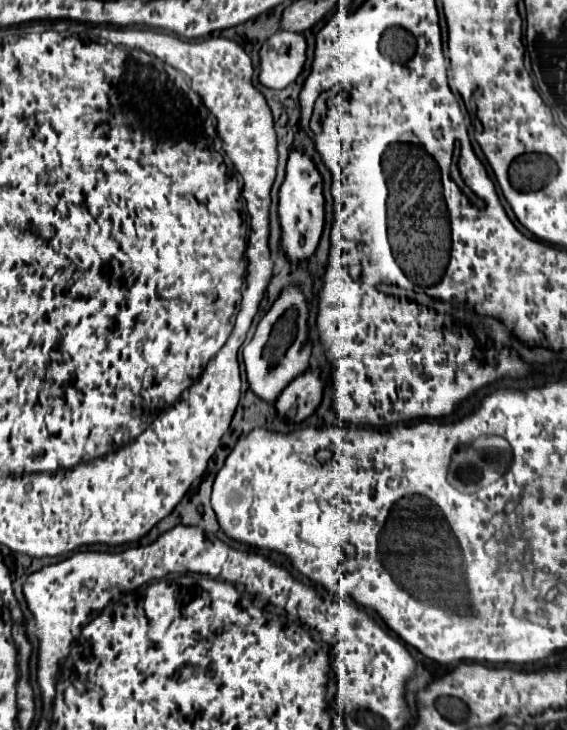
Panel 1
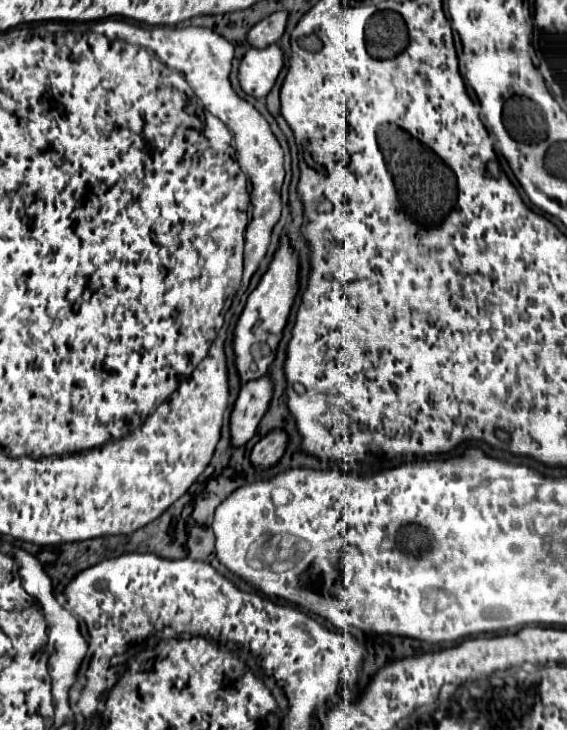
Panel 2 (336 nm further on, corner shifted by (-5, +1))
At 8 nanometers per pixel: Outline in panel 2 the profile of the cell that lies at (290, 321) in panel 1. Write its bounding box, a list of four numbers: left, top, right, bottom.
[229,376,273,448]

